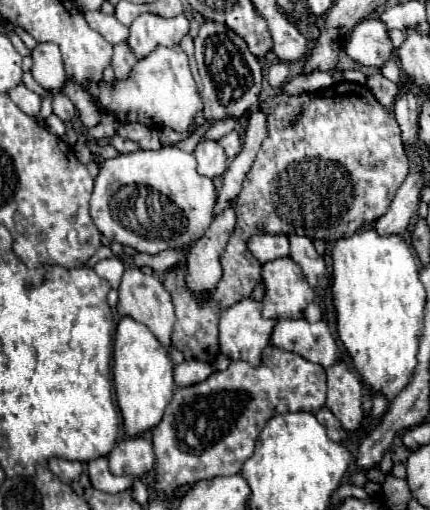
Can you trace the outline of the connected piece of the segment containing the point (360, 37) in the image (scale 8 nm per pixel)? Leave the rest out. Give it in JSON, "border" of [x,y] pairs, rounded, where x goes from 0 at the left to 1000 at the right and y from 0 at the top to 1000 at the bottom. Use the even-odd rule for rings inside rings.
{"border":[[[881,37],[840,41],[812,73],[798,76],[798,92],[816,116],[840,127],[886,135],[900,120],[923,116],[919,92],[900,69],[900,49]]]}

